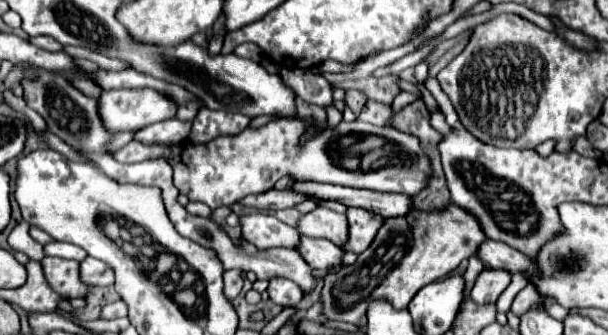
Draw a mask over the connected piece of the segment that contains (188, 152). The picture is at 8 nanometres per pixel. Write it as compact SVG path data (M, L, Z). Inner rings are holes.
M279 119L269 121L259 129L245 129L235 137L217 137L203 145L183 143L173 149L147 147L131 141L113 157L121 163L139 163L159 155L171 159L175 169L173 181L179 193L187 195L189 201L201 201L211 209L231 205L245 195L269 191L287 173L293 181L319 181L355 189L403 193L409 197L419 195L429 185L433 173L431 159L425 155L415 135L363 121L341 121L339 127L325 127L323 133L299 147L299 135L311 123L313 121L309 119Z

